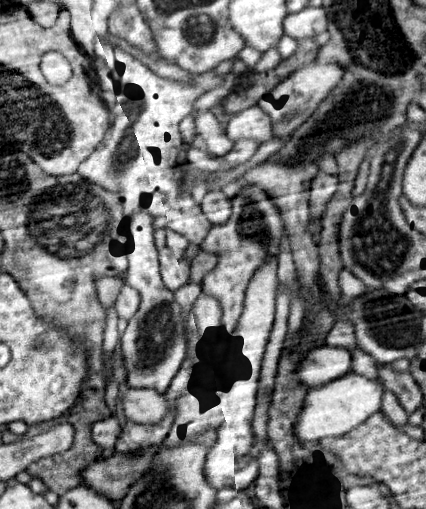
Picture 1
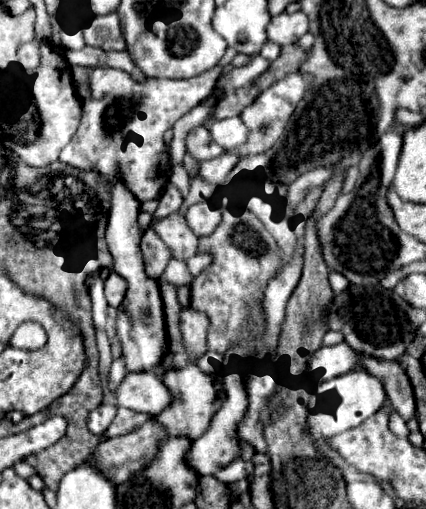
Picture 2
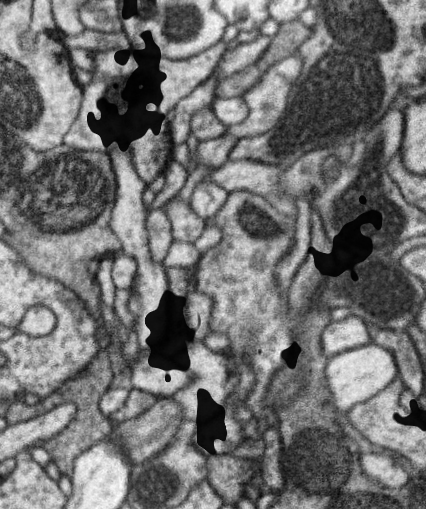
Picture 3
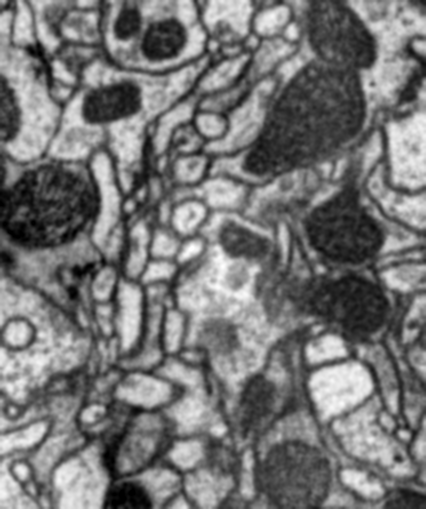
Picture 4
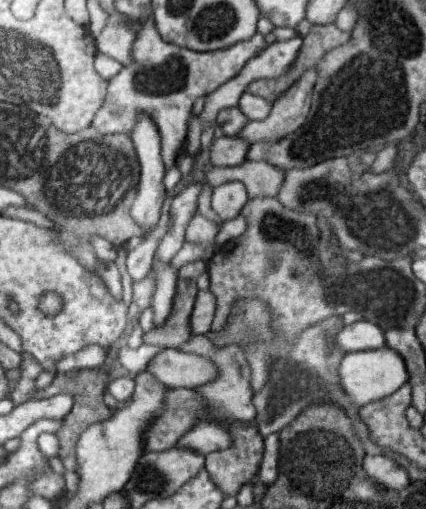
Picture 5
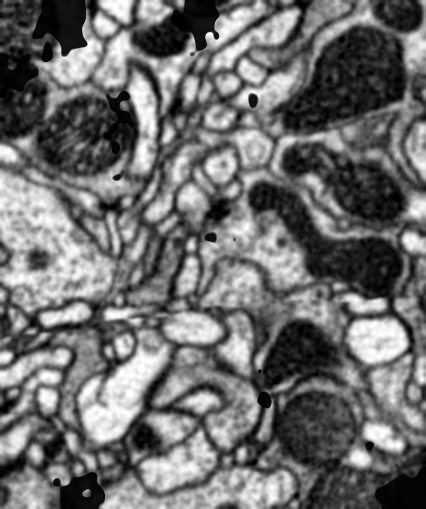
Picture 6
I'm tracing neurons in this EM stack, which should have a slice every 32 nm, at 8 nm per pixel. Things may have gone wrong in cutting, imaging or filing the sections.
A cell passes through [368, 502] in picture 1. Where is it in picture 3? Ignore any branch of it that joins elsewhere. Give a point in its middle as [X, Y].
[381, 468]

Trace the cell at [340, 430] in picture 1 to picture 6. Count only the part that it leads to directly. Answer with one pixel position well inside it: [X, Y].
[375, 341]

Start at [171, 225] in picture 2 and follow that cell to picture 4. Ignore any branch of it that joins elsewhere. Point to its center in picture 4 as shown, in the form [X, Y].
[166, 246]

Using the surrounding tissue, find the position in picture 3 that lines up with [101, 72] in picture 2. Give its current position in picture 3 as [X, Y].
[101, 55]

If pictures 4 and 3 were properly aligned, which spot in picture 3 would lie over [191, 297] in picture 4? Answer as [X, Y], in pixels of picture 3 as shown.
[212, 283]

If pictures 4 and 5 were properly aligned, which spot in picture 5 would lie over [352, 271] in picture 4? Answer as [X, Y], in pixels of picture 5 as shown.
[388, 262]

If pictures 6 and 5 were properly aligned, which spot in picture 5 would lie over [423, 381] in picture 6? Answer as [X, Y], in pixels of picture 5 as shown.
[423, 411]

